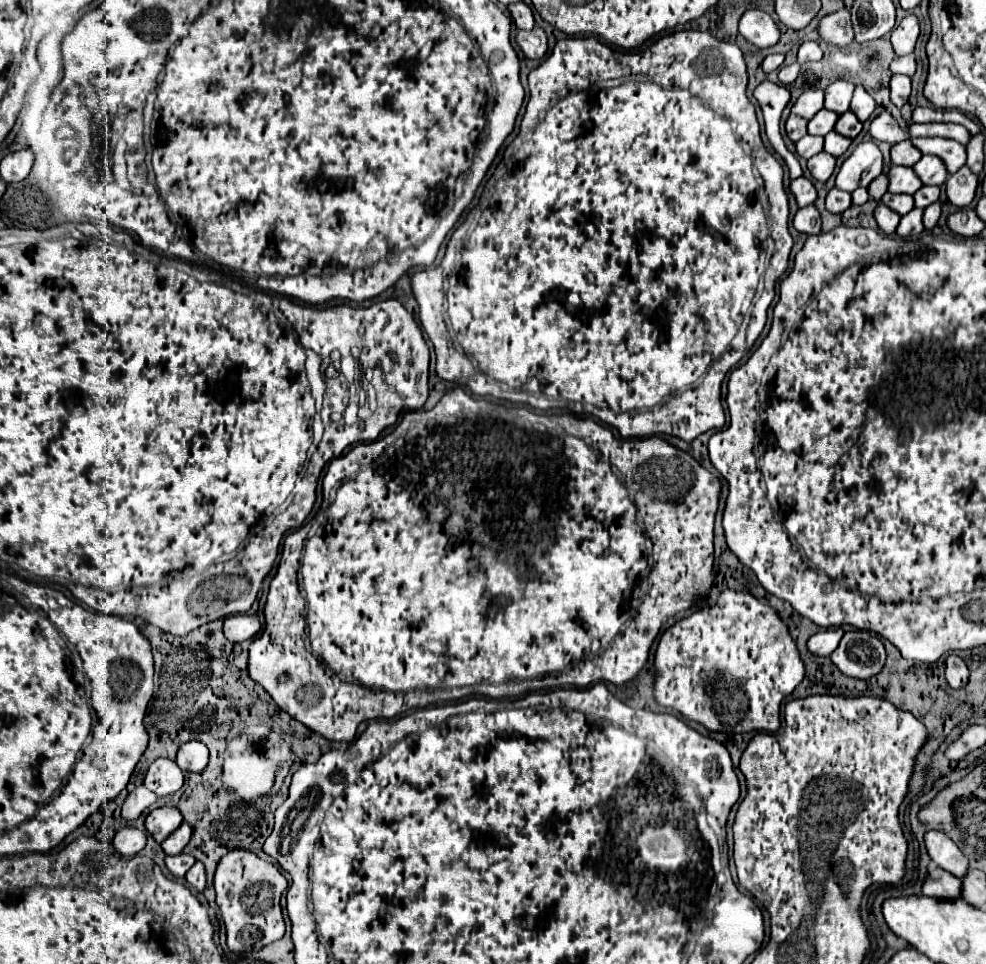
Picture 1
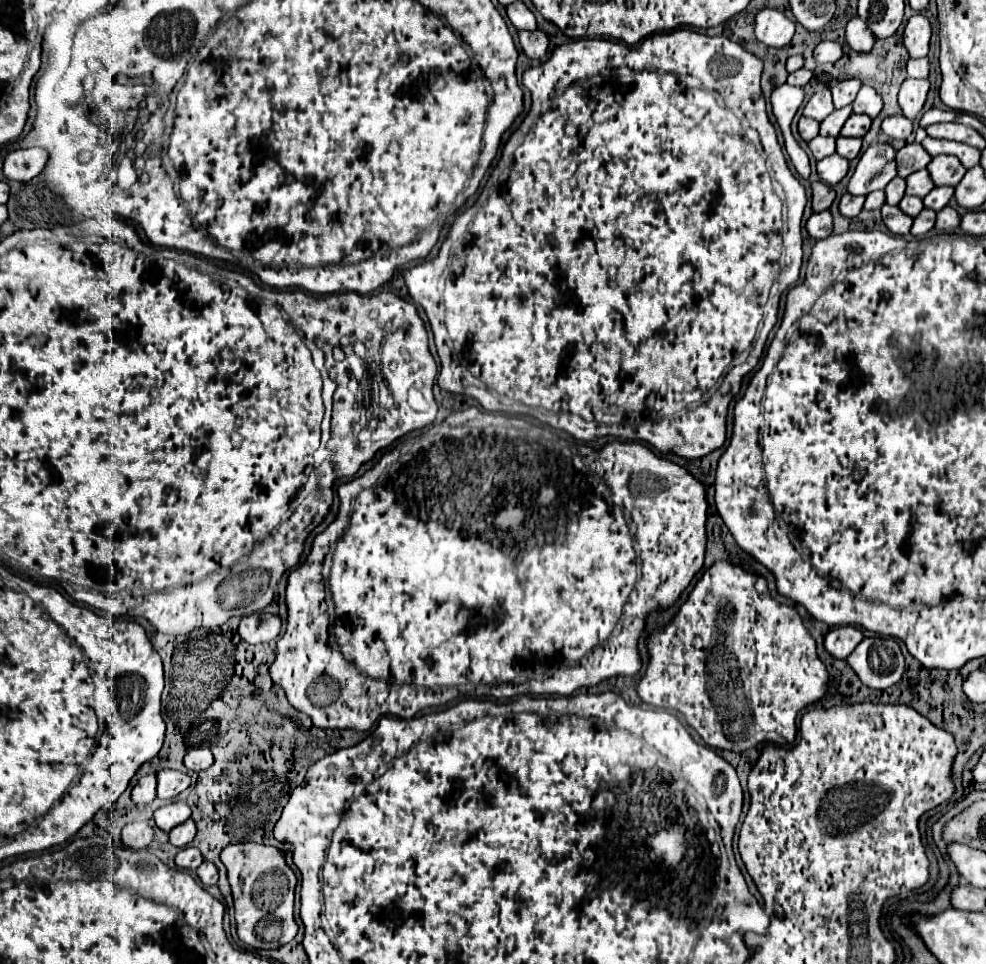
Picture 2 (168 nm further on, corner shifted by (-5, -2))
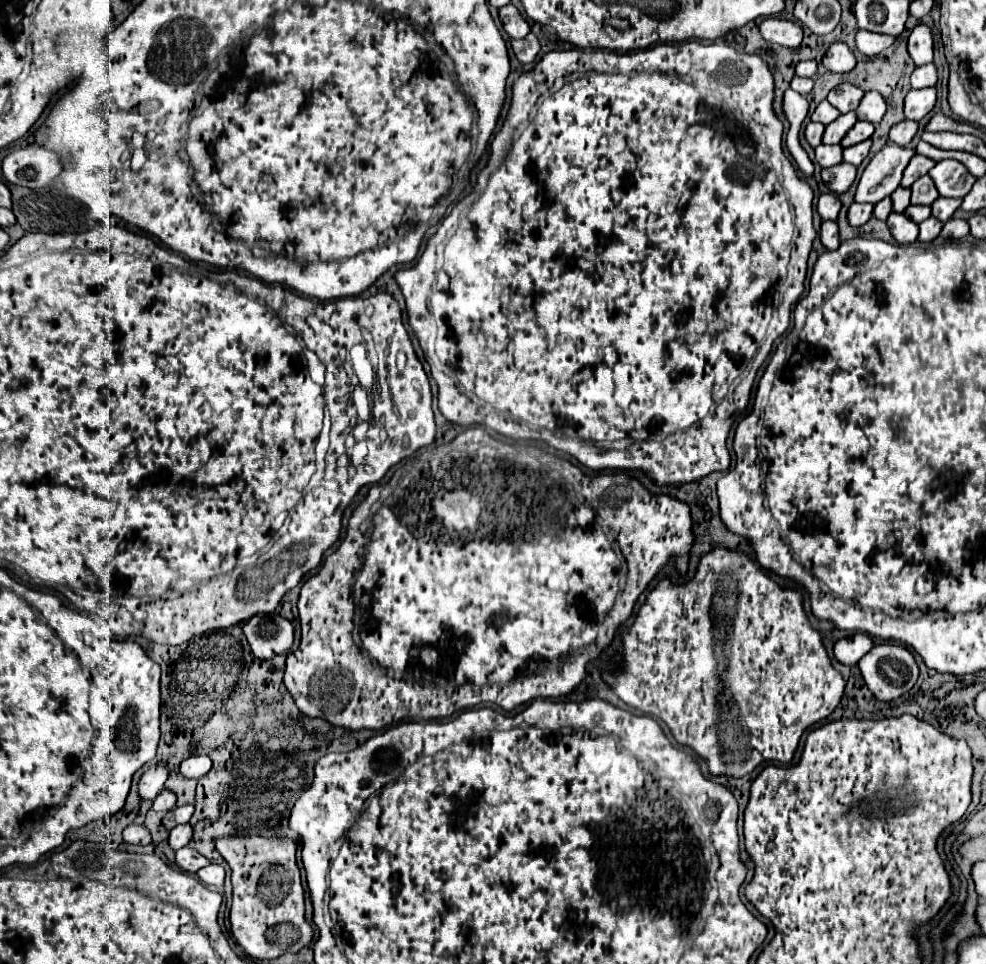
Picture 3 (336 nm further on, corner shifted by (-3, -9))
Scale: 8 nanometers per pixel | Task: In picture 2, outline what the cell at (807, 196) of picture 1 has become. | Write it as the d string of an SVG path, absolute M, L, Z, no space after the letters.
M813 183L811 185L813 189L813 211L825 211L831 207L831 203L835 201L835 191L833 187L827 189L825 183Z

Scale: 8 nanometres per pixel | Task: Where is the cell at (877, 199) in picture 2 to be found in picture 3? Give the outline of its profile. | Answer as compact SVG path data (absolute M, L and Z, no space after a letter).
M883 198L881 202L875 204L875 210L873 210L873 216L875 216L875 218L887 220L889 214L891 214L891 200L889 200L889 198Z

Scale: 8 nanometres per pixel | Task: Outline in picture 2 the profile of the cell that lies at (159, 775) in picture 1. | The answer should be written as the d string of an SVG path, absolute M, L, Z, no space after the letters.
M163 769L157 773L157 797L169 801L183 793L189 787L189 783L191 783L189 775L173 769Z

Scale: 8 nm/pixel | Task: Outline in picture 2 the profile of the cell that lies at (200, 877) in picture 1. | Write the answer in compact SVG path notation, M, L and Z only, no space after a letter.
M203 861L199 867L197 867L197 875L201 879L203 885L215 885L219 881L219 873L217 873L217 867Z

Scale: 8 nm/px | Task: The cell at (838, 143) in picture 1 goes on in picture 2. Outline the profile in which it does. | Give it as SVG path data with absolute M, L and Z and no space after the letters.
M839 137L837 139L837 153L845 159L855 159L861 151L861 143L863 139L847 139L847 137Z

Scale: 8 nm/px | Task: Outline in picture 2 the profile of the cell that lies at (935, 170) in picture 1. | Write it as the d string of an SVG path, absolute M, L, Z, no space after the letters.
M937 155L927 165L927 169L929 169L931 179L937 187L941 187L941 185L955 187L967 173L967 169L961 165L961 161L955 155Z

